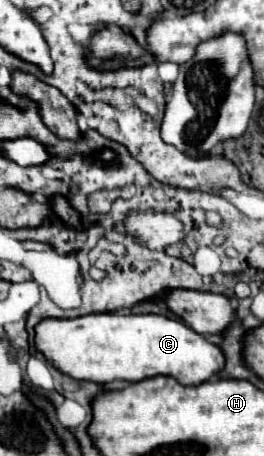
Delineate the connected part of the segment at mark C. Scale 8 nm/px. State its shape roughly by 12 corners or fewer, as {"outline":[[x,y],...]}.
{"outline":[[130,309],[35,325],[35,349],[77,381],[199,385],[221,349]]}

